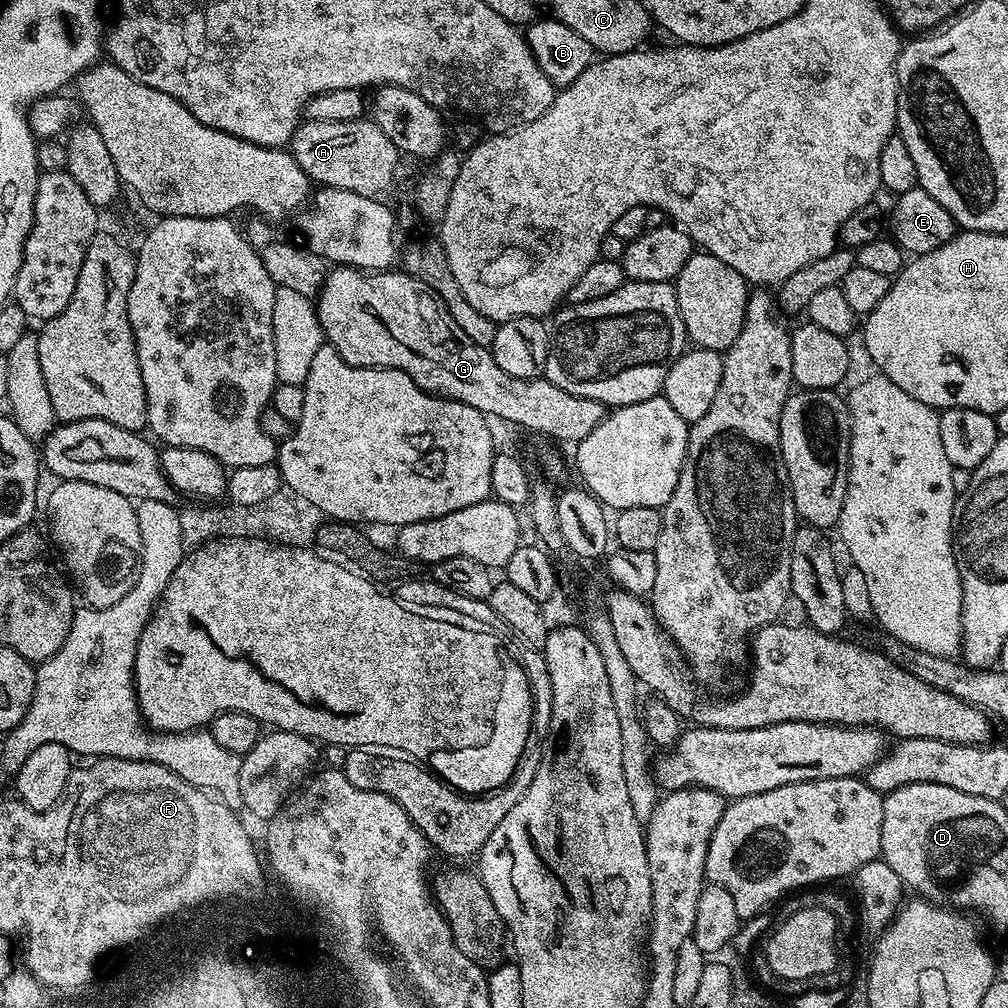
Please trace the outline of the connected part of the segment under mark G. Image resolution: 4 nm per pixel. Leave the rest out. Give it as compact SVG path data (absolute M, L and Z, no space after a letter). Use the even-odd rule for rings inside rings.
M336 266L324 277L320 295L315 301L320 328L324 332L325 341L332 344L337 354L346 362L350 362L350 366L402 370L410 374L412 381L431 396L442 396L445 400L460 400L466 406L474 406L474 410L479 412L493 412L500 420L521 424L528 432L537 432L538 435L549 436L552 440L565 440L569 446L579 444L582 438L586 438L586 434L590 434L590 430L594 430L594 426L603 422L606 406L602 402L570 394L570 390L562 390L562 386L554 386L554 382L543 378L514 378L514 374L506 374L506 370L496 365L491 348L483 348L471 342L436 344L427 318L420 313L421 281L407 271L396 271L385 270L365 274L358 268Z

